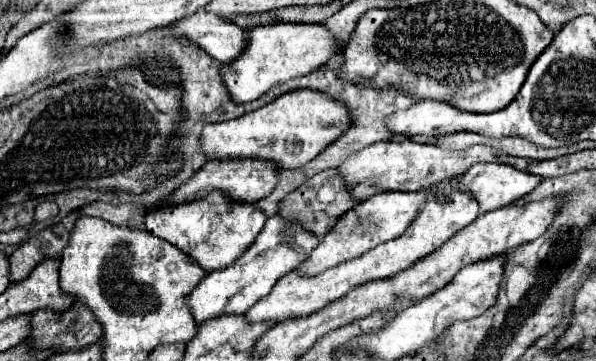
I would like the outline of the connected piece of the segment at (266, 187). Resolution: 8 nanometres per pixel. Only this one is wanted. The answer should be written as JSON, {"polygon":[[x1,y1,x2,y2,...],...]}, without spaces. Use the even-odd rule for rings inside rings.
{"polygon":[[206,163,186,183,176,187,168,197,162,197,154,205,190,203,190,201,198,201,198,199,206,197,212,191,220,191,236,203,256,203,256,199,262,199,264,195,272,193,272,189,276,185,276,173,278,173,276,167,264,167,264,163]]}

